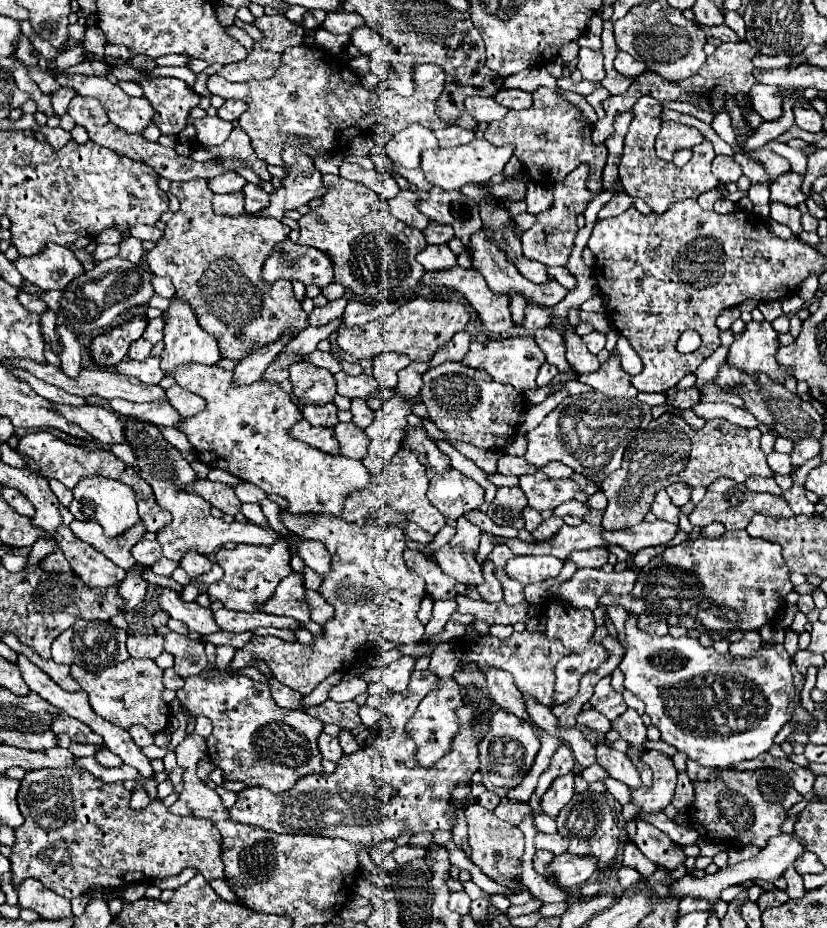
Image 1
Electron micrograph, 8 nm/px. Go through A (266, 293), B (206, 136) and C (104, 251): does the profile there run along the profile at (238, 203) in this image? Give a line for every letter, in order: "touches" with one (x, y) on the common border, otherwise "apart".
A: touches (222, 214)
B: apart
C: apart

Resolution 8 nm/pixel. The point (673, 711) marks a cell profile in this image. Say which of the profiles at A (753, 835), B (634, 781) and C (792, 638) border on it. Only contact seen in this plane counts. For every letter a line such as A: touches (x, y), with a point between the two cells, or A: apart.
A: touches (708, 766)
B: apart
C: touches (787, 652)

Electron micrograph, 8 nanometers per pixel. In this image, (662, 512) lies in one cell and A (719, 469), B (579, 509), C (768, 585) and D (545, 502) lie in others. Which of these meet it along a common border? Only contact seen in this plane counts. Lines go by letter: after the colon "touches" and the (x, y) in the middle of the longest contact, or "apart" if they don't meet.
A: touches (654, 498)
B: apart
C: apart
D: apart

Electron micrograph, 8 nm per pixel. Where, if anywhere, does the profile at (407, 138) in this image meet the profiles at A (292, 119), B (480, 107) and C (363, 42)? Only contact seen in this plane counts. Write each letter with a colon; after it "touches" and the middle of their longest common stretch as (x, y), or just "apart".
A: touches (415, 123)
B: apart
C: apart

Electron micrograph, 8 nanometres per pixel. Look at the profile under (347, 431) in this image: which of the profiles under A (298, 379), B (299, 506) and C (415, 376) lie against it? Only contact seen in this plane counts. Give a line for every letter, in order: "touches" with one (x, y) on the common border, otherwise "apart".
A: apart
B: touches (350, 457)
C: apart

